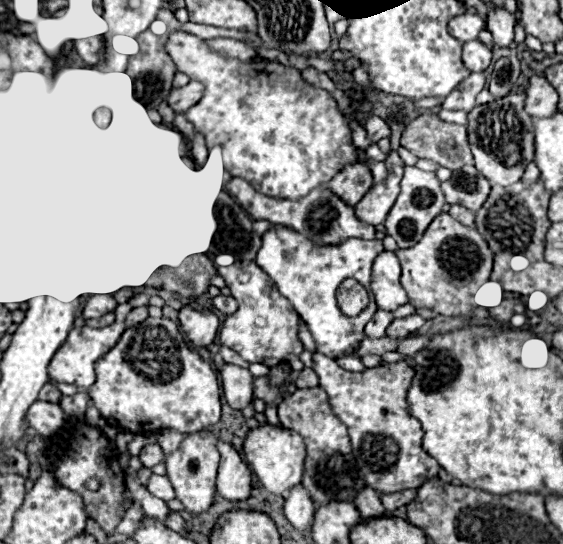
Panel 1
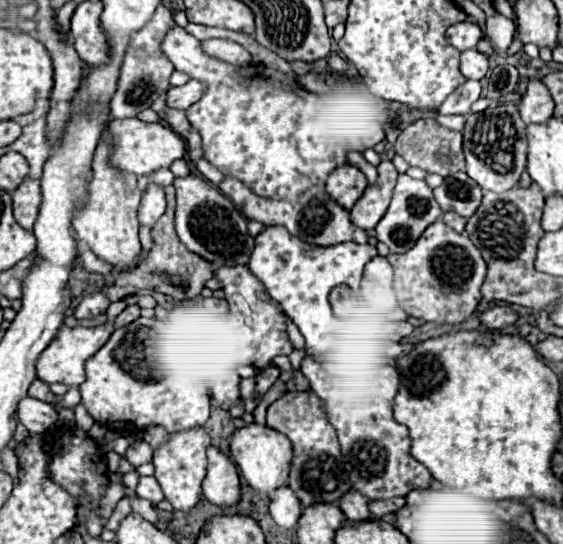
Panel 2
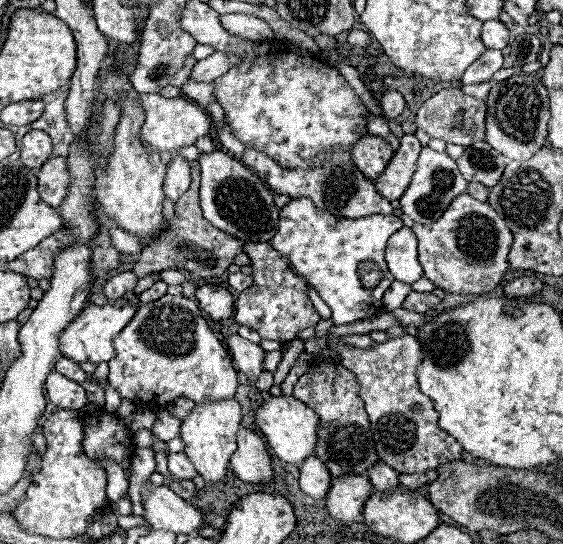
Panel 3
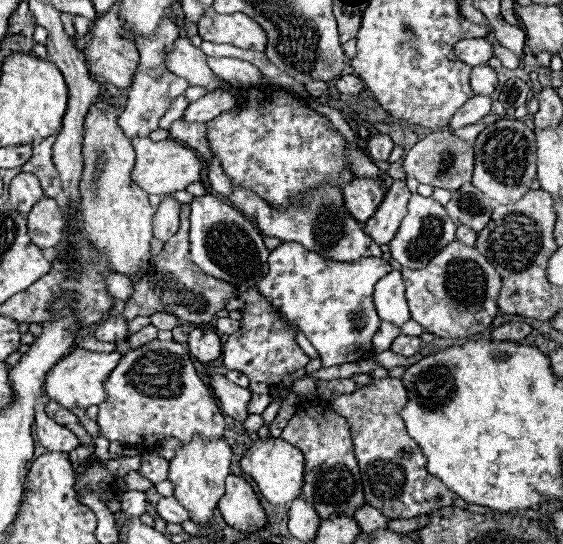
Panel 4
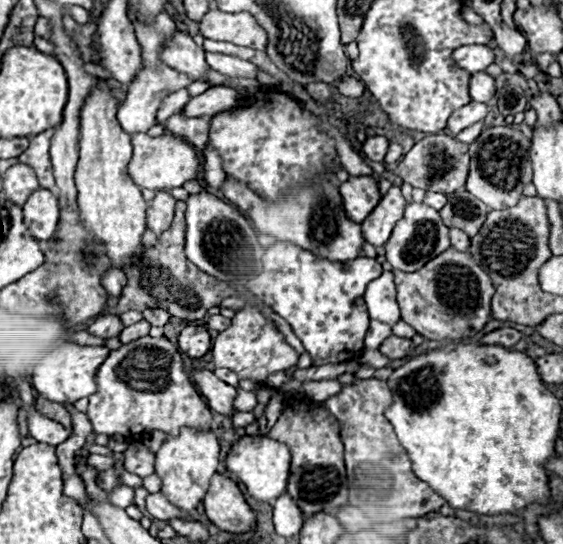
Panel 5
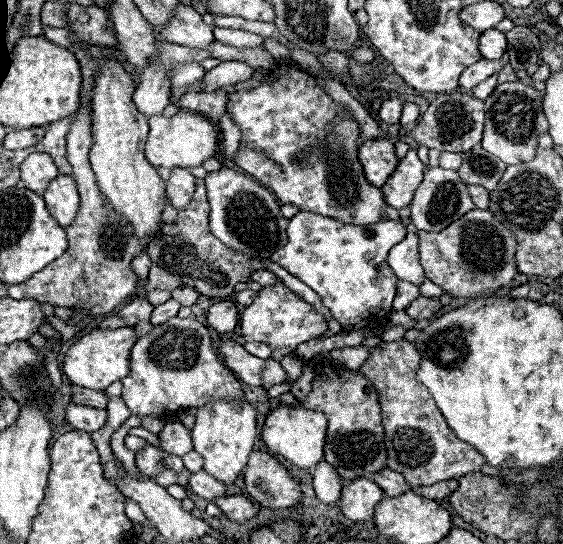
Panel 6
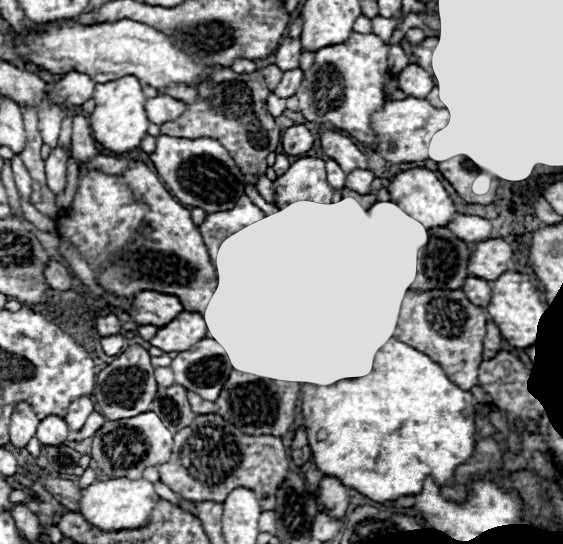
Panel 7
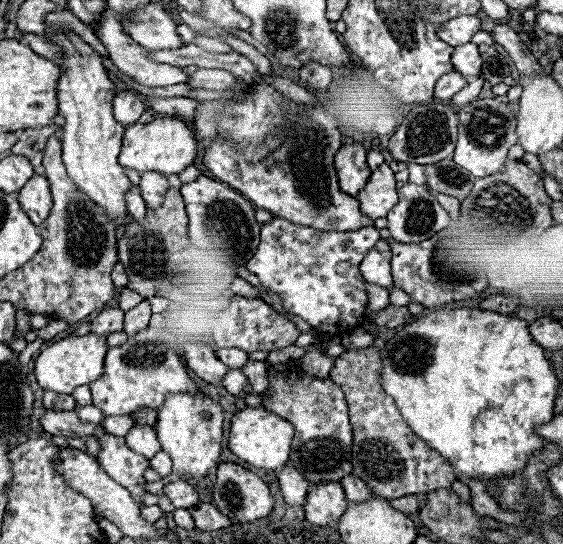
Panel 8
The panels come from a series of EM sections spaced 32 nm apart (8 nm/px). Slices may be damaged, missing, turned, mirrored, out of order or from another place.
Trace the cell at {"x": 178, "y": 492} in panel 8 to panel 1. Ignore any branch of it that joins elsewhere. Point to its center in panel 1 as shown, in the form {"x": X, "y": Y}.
{"x": 160, "y": 487}

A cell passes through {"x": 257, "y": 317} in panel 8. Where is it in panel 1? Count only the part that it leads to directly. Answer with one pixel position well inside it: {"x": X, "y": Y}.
{"x": 265, "y": 329}

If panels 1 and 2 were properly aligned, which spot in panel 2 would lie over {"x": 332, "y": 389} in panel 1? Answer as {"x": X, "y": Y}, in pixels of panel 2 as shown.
{"x": 322, "y": 394}

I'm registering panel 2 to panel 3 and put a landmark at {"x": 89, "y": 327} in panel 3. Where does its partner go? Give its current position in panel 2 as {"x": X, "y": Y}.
{"x": 62, "y": 349}

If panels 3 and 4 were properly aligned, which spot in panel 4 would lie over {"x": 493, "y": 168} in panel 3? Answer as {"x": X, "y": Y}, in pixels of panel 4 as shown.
{"x": 483, "y": 212}

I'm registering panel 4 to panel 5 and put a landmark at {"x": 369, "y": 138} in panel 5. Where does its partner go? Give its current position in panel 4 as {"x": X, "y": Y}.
{"x": 372, "y": 136}

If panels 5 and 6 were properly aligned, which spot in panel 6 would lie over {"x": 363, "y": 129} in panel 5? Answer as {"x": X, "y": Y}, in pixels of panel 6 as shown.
{"x": 377, "y": 94}

